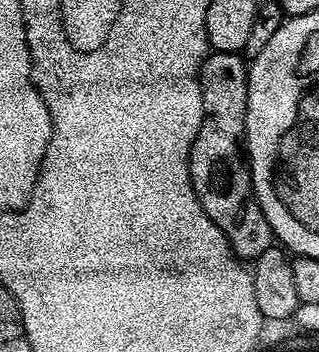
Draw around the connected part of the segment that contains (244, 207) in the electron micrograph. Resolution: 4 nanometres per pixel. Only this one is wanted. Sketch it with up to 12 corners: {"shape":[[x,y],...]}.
{"shape":[[205,56],[191,185],[237,258],[275,246],[245,150],[249,68]]}

